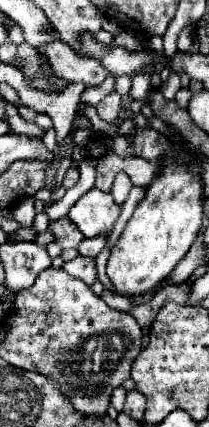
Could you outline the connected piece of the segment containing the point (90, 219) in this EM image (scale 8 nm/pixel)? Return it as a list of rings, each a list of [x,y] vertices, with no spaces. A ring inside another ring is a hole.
[[[91,189],[69,209],[67,217],[85,237],[95,237],[101,231],[113,229],[119,213],[121,207],[113,201],[111,193]]]

